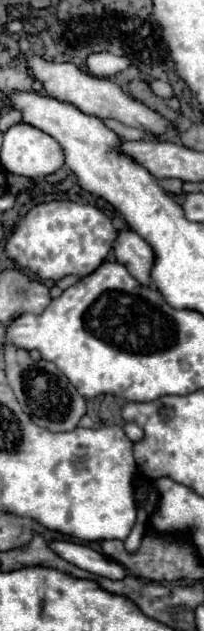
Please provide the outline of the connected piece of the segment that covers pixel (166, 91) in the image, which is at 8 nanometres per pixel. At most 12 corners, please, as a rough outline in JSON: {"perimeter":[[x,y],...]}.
{"perimeter":[[151,81],[149,87],[157,97],[173,95],[171,85],[165,81]]}

